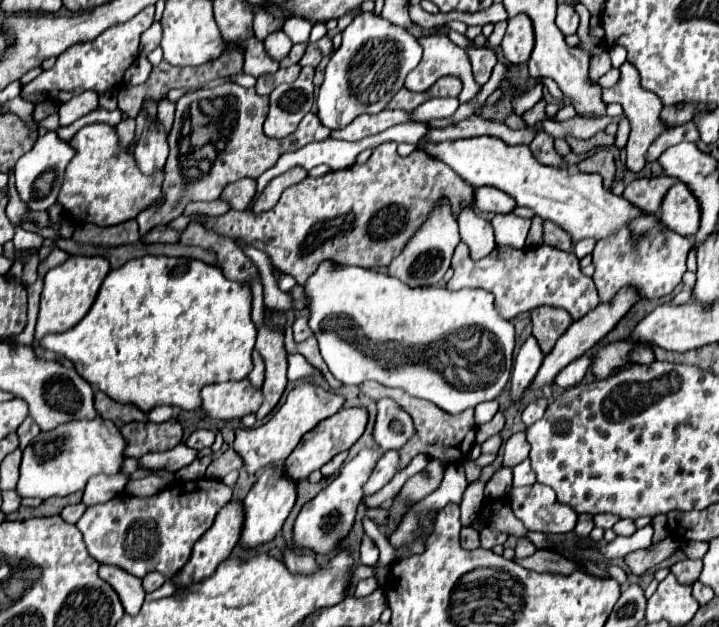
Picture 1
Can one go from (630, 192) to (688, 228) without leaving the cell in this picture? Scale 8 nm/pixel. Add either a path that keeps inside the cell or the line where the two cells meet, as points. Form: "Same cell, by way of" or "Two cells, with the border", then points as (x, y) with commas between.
Two cells, with the border (659, 214), (663, 199), (665, 198), (667, 191), (670, 189), (670, 186), (673, 186), (675, 185), (675, 183), (678, 182)

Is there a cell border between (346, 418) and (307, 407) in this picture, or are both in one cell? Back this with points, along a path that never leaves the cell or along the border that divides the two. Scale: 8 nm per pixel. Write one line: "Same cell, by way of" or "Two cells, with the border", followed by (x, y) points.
Two cells, with the border (287, 458), (297, 448), (297, 445), (300, 445), (303, 437), (309, 434), (311, 429), (317, 428), (321, 421), (332, 417), (343, 408)

